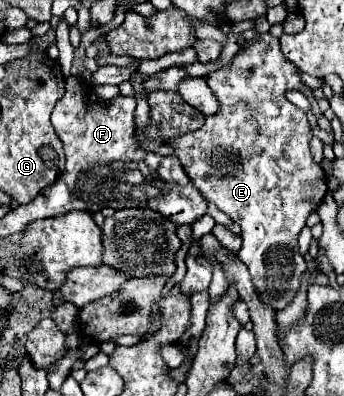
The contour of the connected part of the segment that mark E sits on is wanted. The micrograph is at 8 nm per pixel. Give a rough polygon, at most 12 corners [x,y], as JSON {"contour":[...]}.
{"contour":[[260,34],[204,76],[220,102],[166,140],[242,226],[238,258],[286,308],[328,190],[298,66]]}

